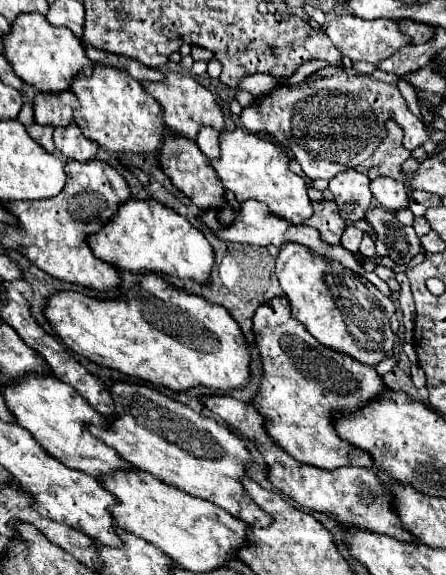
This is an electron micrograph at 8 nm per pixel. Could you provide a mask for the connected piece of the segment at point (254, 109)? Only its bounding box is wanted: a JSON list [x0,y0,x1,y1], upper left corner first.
[242,73,428,181]

